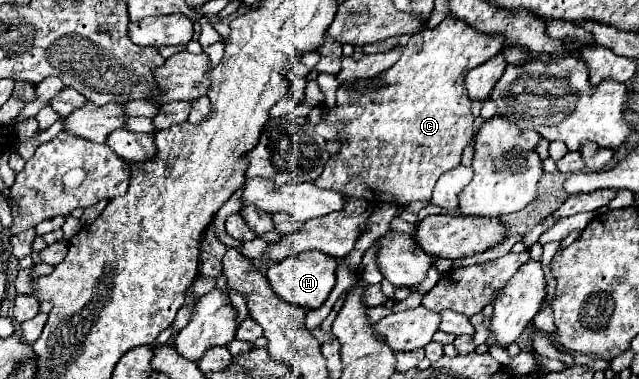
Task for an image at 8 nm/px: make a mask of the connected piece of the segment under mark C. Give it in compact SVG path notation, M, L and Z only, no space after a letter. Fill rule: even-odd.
M444 18L436 28L412 36L404 46L400 60L388 70L376 74L376 92L356 92L352 86L348 88L348 82L342 84L336 92L336 108L330 110L316 126L316 132L324 136L324 140L340 142L340 150L330 156L322 176L316 180L316 186L375 204L390 202L406 206L414 200L428 202L436 180L460 164L462 150L474 138L474 116L470 112L464 76L468 70L484 64L484 60L490 60L500 50L502 38L480 34L464 22ZM340 132L346 134L346 140L340 140Z

